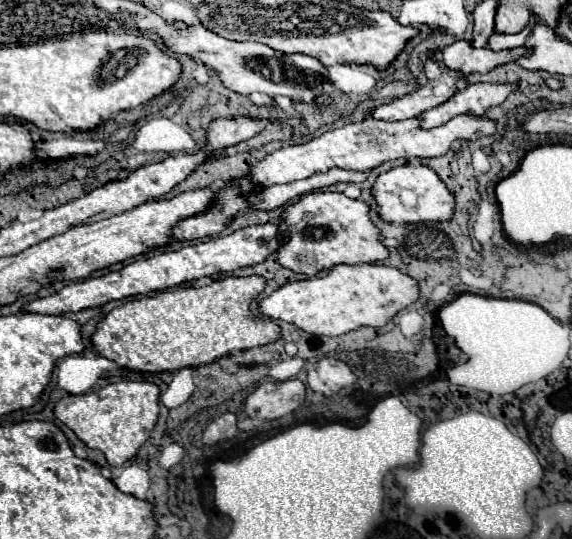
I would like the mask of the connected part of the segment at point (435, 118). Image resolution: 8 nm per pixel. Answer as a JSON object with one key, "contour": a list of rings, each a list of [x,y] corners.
{"contour":[[[475,83],[465,89],[459,89],[449,101],[439,107],[433,107],[421,115],[423,127],[439,127],[463,113],[485,115],[491,107],[501,105],[513,91],[517,91],[517,83]]]}

